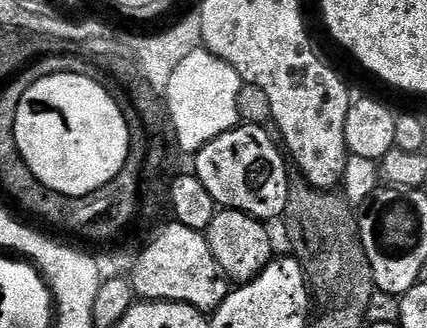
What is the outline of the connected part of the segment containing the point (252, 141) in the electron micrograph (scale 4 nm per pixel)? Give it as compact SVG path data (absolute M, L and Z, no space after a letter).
M243 123L213 139L194 154L194 176L205 183L205 191L213 195L216 206L248 213L264 223L270 222L270 217L282 218L286 214L292 182L287 181L288 162L276 138L272 137L259 125Z

